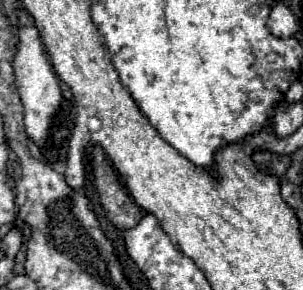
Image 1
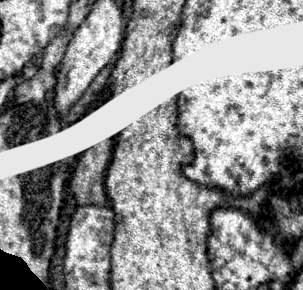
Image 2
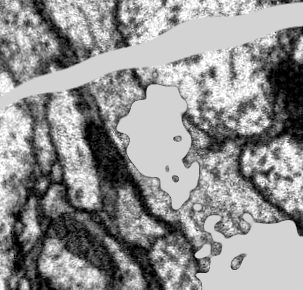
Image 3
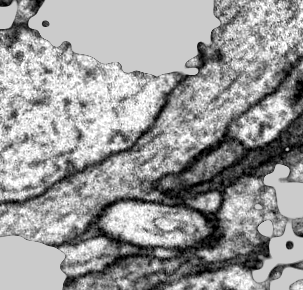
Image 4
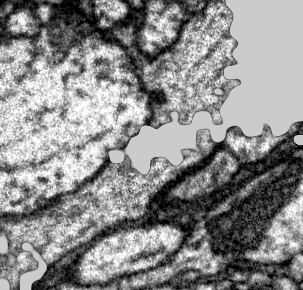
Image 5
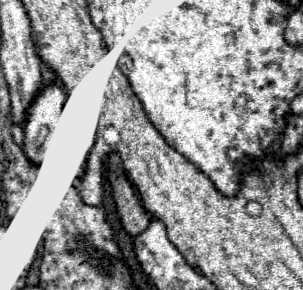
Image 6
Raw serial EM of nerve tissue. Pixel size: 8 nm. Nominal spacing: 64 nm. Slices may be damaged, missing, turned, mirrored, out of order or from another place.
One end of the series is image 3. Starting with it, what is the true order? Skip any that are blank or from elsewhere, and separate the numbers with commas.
3, 2, 5, 1, 6, 4

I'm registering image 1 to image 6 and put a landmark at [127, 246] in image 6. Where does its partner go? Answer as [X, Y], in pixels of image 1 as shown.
[115, 239]

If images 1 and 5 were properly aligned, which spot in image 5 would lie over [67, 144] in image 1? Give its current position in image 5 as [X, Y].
[156, 229]

